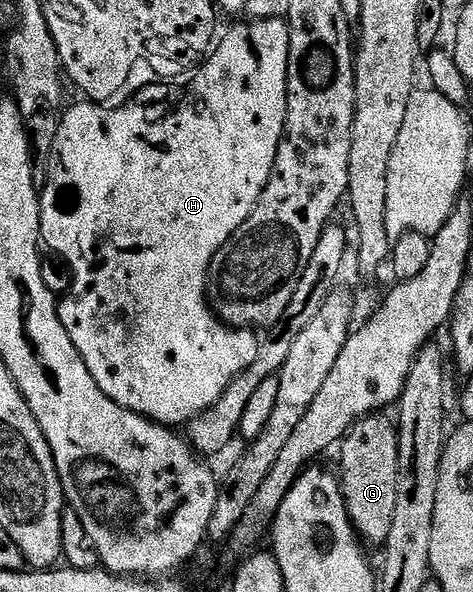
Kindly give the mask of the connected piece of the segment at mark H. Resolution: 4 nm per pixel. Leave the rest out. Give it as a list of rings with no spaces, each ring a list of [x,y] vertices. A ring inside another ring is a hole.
[[[285,19],[277,20],[256,20],[253,22],[245,22],[246,24],[238,24],[226,37],[223,35],[217,41],[216,47],[207,56],[205,64],[193,73],[192,79],[189,81],[189,88],[179,99],[181,108],[177,108],[178,112],[173,111],[168,118],[160,118],[154,120],[150,116],[154,116],[154,110],[140,110],[138,114],[134,112],[126,113],[104,113],[101,109],[92,107],[76,108],[74,112],[66,112],[67,118],[65,124],[62,125],[62,131],[54,132],[54,149],[50,152],[50,181],[47,182],[46,188],[41,189],[40,199],[42,201],[42,213],[40,214],[40,222],[42,223],[42,244],[50,247],[58,256],[63,256],[70,263],[70,268],[74,271],[74,285],[70,288],[70,293],[66,297],[61,297],[58,305],[58,317],[64,326],[64,330],[68,330],[68,338],[72,338],[72,342],[76,346],[76,350],[80,350],[80,358],[84,358],[84,366],[88,366],[88,370],[92,374],[92,378],[96,378],[96,386],[100,386],[100,390],[104,390],[104,394],[108,394],[108,398],[112,398],[120,406],[124,406],[128,410],[132,410],[136,414],[145,416],[148,420],[153,420],[159,424],[167,426],[178,426],[174,424],[185,425],[194,419],[195,416],[201,415],[217,403],[222,395],[235,378],[241,374],[245,368],[252,366],[252,362],[256,362],[256,354],[260,347],[260,340],[253,331],[239,330],[230,327],[229,324],[222,323],[218,319],[213,307],[208,303],[208,277],[210,274],[210,265],[214,263],[214,256],[226,245],[236,234],[236,230],[240,230],[240,226],[244,226],[244,222],[252,214],[252,210],[258,205],[258,200],[262,196],[262,191],[268,186],[270,176],[274,173],[274,163],[276,162],[276,154],[278,147],[282,141],[282,137],[286,135],[286,95],[288,94],[288,62],[290,61],[290,25]]]

